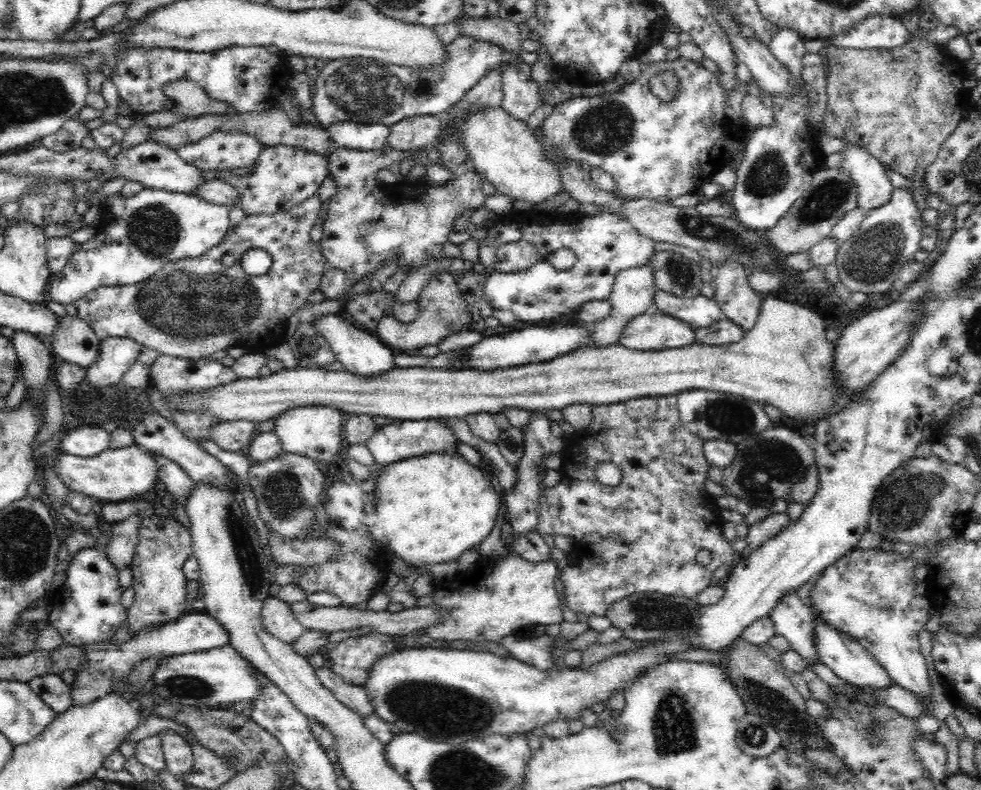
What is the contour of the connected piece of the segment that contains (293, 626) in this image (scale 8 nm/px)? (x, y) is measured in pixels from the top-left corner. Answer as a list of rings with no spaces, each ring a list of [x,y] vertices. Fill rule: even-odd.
[[[277,597],[266,598],[260,610],[263,629],[276,639],[290,645],[305,631],[301,622],[296,620],[294,613],[290,603]]]

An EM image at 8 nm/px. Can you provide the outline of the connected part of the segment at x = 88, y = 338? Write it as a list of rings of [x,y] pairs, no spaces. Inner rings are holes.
[[[76,315],[58,316],[56,328],[52,328],[49,347],[53,355],[57,354],[62,362],[72,363],[87,368],[96,360],[100,339]]]

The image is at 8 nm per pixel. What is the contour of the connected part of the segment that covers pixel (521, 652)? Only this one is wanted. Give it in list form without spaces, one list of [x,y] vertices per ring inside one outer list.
[[[542,635],[542,638],[514,638],[505,636],[502,639],[502,646],[512,654],[512,657],[520,662],[532,665],[540,671],[547,671],[552,668],[552,654],[548,652],[548,644],[554,640],[548,638],[548,635]]]

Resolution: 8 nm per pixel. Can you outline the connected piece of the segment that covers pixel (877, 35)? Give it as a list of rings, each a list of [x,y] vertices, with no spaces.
[[[880,14],[868,16],[864,22],[855,25],[840,36],[826,39],[825,45],[833,44],[854,50],[898,49],[907,45],[912,36],[901,19],[885,18]]]

